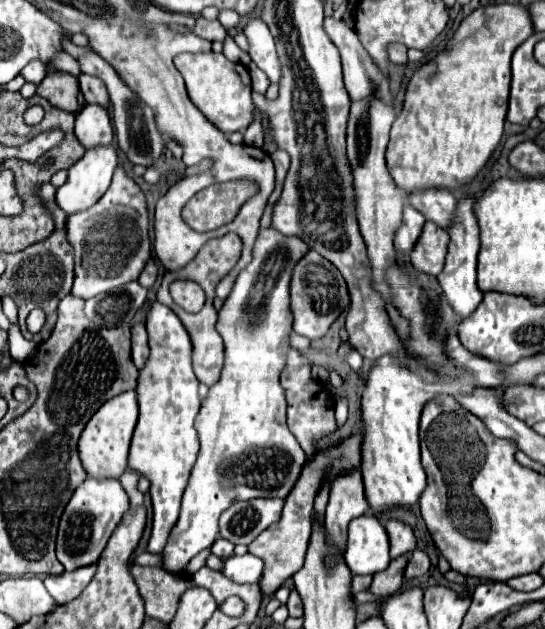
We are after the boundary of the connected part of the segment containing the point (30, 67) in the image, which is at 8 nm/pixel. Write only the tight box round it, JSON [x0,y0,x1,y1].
[22,60,46,84]

